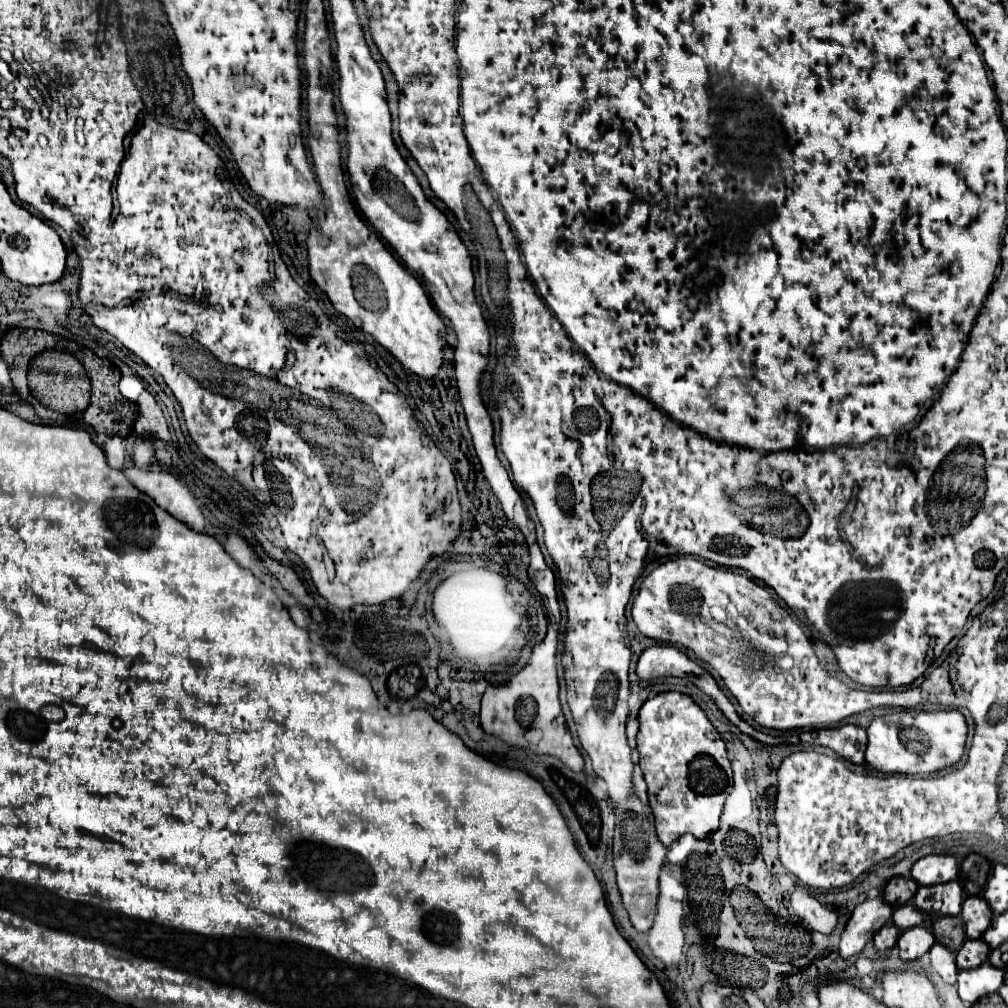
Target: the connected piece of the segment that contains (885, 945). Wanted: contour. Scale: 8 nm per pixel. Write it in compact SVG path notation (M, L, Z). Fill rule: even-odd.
M887 922L887 926L881 926L875 932L875 948L877 950L889 950L897 944L901 930L895 930L895 926L891 926L891 922Z

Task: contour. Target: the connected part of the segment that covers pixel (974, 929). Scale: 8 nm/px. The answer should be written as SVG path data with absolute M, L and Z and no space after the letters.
M969 896L963 902L963 912L961 918L965 922L967 928L967 936L969 938L981 938L983 930L987 930L987 926L991 924L991 908L987 906L987 900L981 896Z

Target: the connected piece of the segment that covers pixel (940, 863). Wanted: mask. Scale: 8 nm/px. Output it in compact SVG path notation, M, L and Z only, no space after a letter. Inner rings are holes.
M931 854L917 860L911 868L911 876L921 886L943 884L959 878L959 864L955 856L949 854Z

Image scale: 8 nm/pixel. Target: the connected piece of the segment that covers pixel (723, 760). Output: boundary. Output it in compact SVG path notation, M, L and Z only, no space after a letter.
M663 692L647 700L637 720L639 766L647 782L649 806L661 844L671 846L687 832L699 840L713 834L719 828L723 804L733 788L733 772L725 742L691 696L681 692Z

